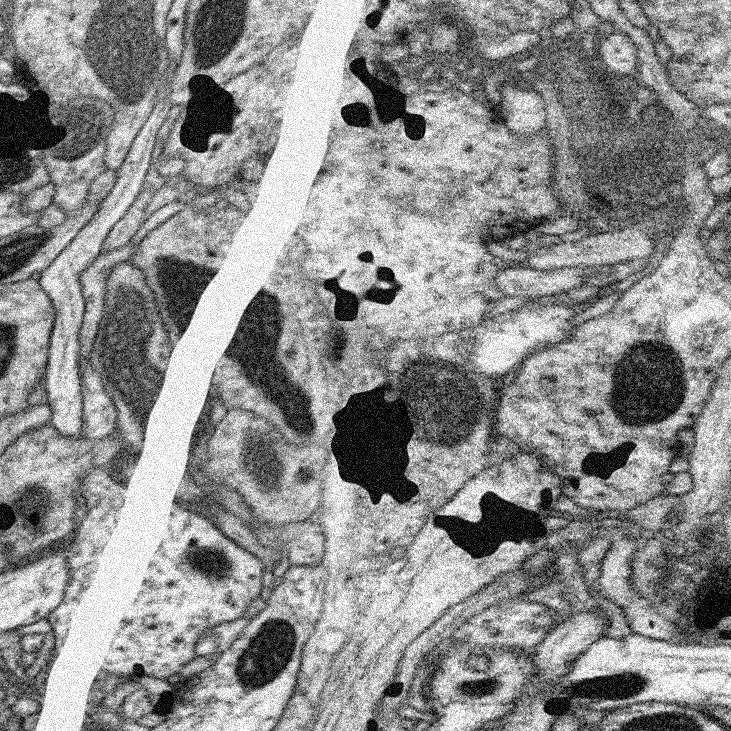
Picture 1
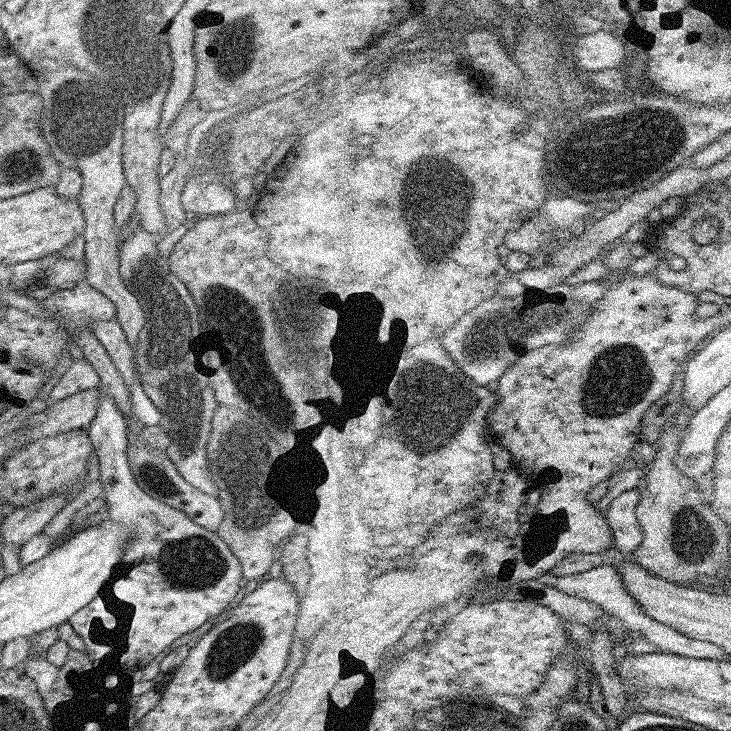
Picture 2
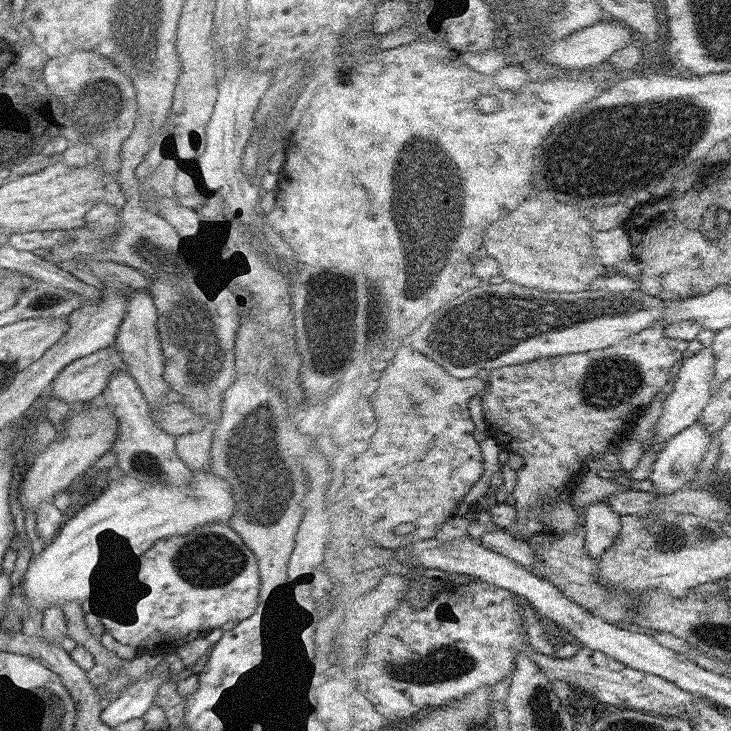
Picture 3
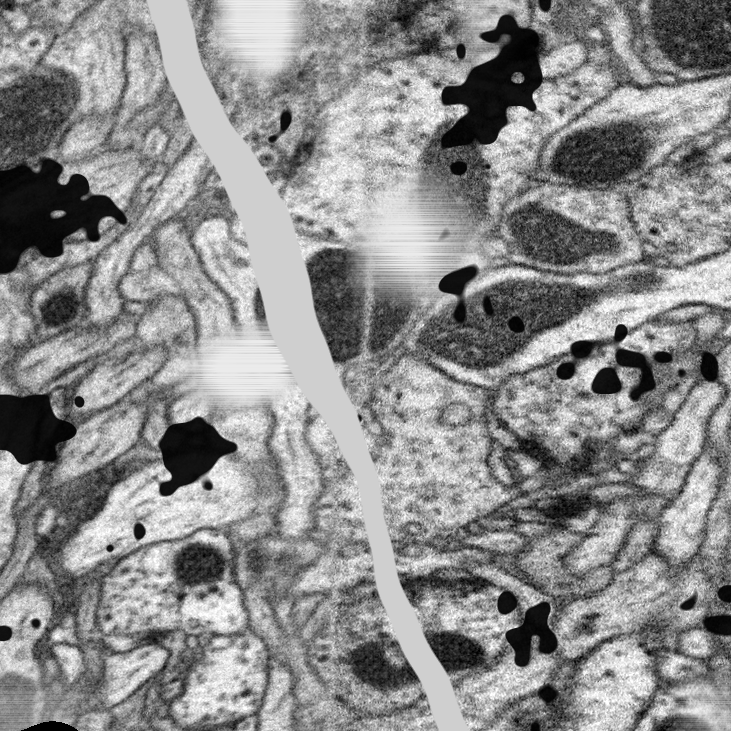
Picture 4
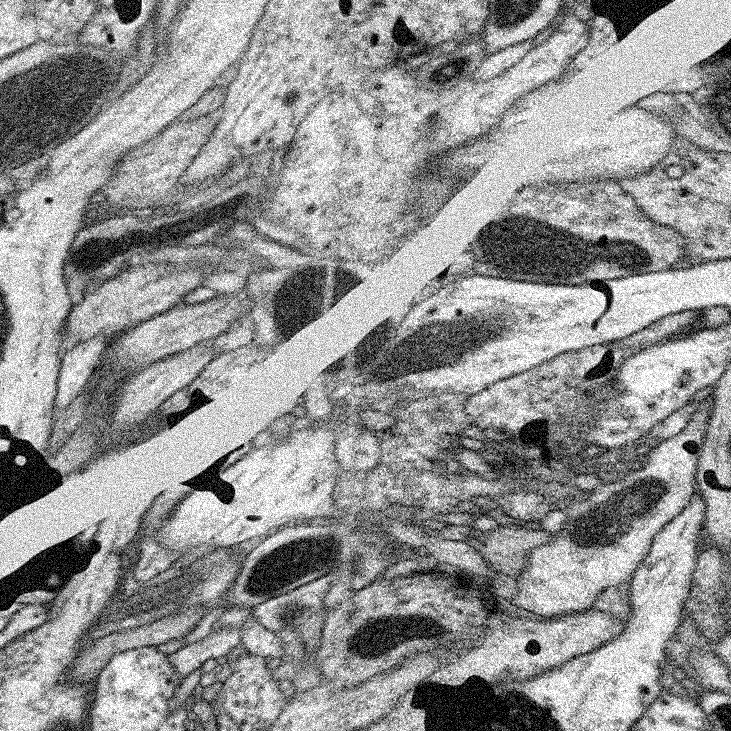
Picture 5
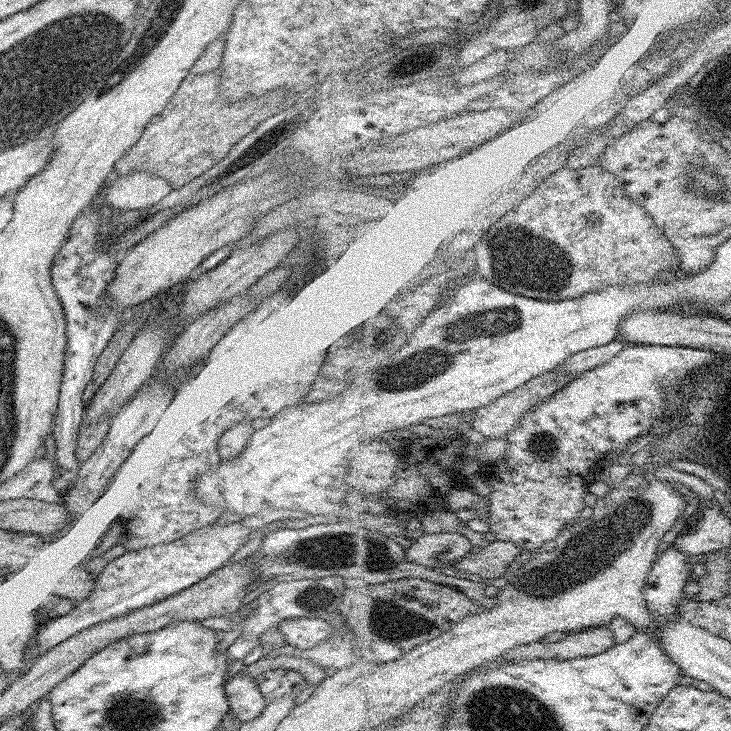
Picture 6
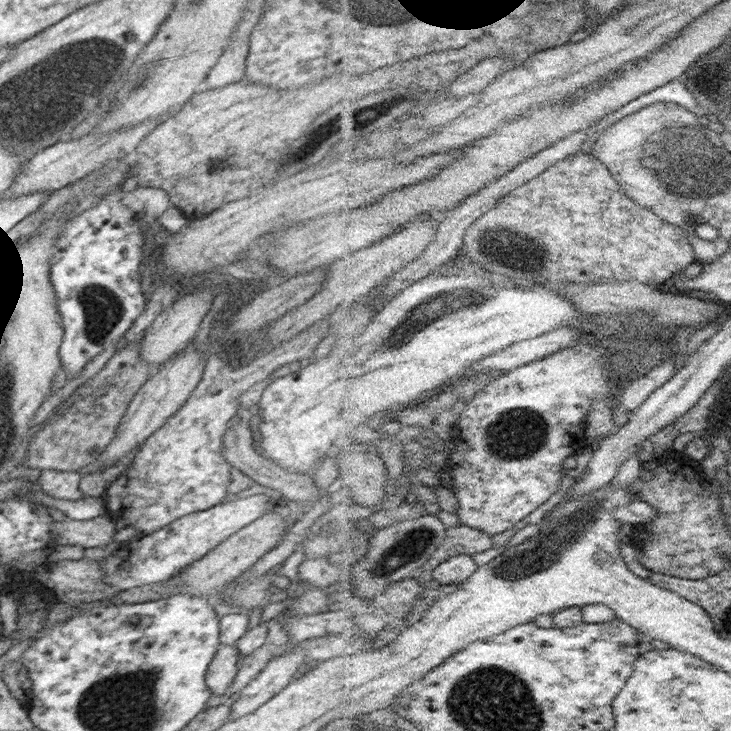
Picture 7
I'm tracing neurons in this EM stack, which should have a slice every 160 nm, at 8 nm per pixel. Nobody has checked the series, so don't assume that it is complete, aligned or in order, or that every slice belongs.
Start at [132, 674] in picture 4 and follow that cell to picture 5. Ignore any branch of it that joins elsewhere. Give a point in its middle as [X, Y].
[217, 645]

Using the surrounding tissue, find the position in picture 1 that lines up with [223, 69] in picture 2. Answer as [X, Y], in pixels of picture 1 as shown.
[217, 39]

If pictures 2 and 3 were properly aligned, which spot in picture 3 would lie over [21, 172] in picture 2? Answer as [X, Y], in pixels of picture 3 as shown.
[20, 164]

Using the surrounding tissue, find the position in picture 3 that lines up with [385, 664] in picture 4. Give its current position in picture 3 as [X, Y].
[397, 652]

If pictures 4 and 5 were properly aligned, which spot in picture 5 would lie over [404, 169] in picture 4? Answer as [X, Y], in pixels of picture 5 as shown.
[373, 174]

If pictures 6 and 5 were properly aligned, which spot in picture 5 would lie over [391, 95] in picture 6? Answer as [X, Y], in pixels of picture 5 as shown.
[394, 115]

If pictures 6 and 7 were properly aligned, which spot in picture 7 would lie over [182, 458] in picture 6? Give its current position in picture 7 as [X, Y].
[172, 451]

